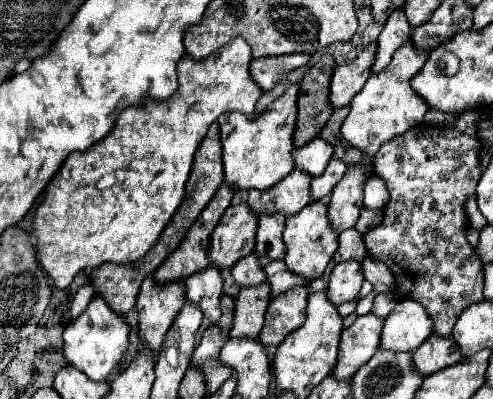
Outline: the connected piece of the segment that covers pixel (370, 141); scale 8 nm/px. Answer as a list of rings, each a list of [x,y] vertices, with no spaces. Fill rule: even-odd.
[[[406,42],[400,50],[396,50],[390,66],[380,74],[372,74],[360,94],[356,94],[350,102],[350,114],[342,122],[342,138],[352,148],[358,148],[364,160],[374,160],[378,148],[386,140],[392,140],[412,126],[422,124],[428,104],[410,88],[410,78],[422,70],[426,58],[428,54],[416,54],[416,50],[412,50],[412,42]]]

